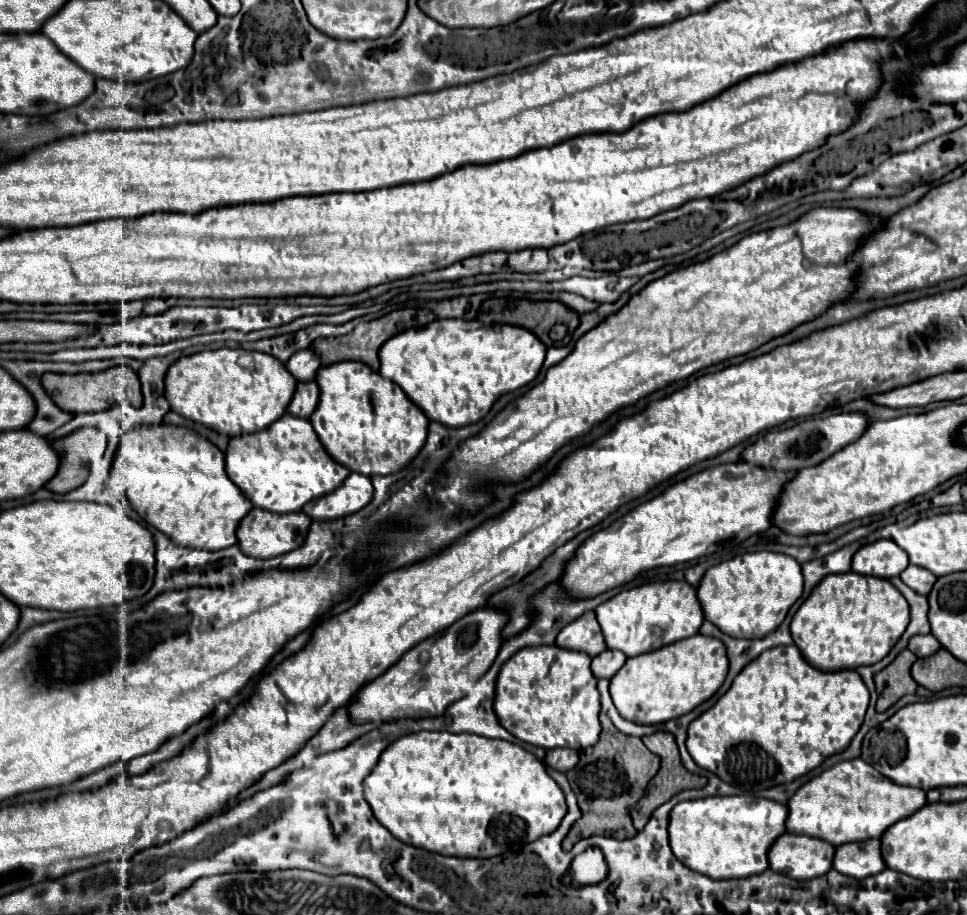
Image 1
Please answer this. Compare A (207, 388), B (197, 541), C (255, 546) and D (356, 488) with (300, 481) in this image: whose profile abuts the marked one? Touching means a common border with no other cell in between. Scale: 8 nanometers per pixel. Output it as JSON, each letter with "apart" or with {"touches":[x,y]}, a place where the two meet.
{"A":{"touches":[259,430]},"B":{"touches":[235,482]},"C":{"touches":[276,512]},"D":{"touches":[328,493]}}

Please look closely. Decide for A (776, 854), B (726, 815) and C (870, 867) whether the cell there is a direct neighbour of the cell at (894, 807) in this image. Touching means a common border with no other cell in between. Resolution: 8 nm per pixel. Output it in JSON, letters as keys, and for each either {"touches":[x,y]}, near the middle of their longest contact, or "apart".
{"A":{"touches":[812,837]},"B":{"touches":[787,817]},"C":{"touches":[858,842]}}

